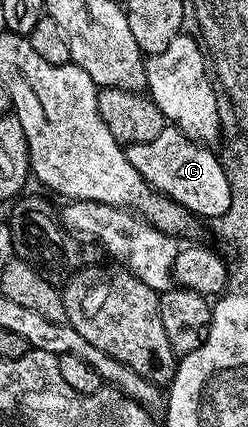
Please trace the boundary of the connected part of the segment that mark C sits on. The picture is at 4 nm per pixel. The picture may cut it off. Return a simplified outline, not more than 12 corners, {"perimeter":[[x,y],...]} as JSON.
{"perimeter":[[176,127],[128,146],[151,188],[194,218],[231,207],[226,166]]}

